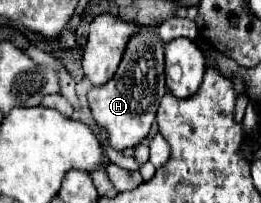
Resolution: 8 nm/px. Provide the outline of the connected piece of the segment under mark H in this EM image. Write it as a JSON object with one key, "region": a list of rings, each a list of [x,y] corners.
{"region":[[[141,29],[129,41],[123,61],[117,73],[113,75],[113,79],[101,87],[93,87],[87,93],[87,99],[89,99],[89,109],[93,113],[93,121],[103,131],[107,131],[109,145],[115,151],[123,151],[127,147],[139,145],[149,135],[161,97],[165,93],[167,89],[165,89],[163,41],[159,39],[157,29]]]}

